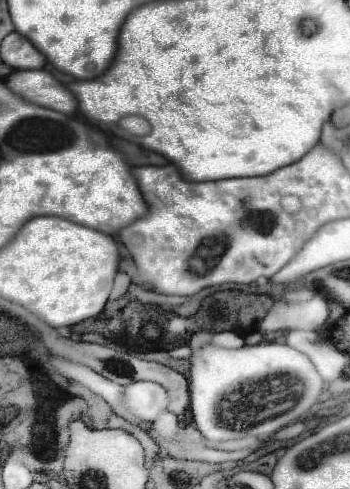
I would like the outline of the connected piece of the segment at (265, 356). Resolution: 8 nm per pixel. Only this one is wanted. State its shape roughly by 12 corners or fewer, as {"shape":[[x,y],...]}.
{"shape":[[279,342],[189,362],[207,440],[273,436],[323,388]]}

